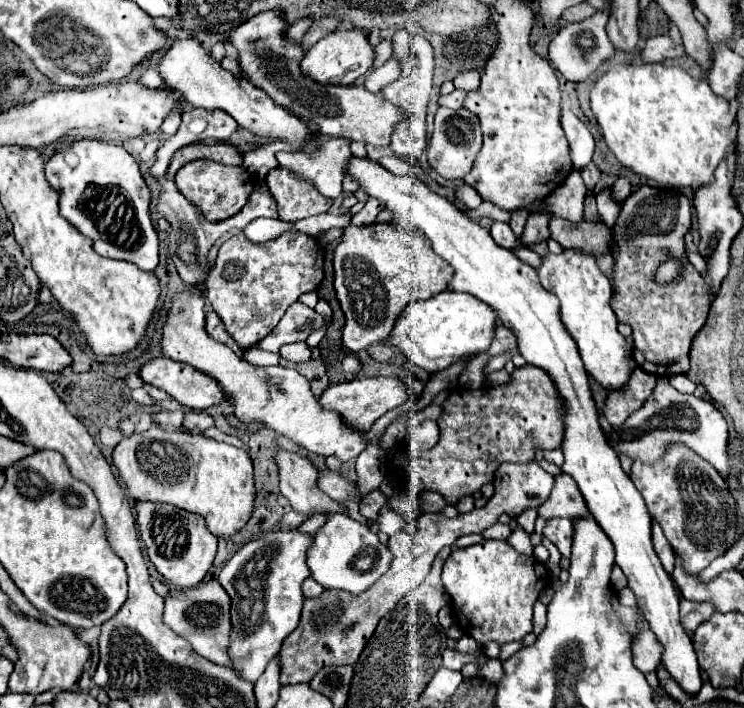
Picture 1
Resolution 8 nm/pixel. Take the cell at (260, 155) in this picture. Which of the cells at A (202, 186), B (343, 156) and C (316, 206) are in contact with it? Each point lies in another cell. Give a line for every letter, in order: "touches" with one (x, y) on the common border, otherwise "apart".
A: touches (246, 169)
B: touches (283, 151)
C: touches (268, 172)

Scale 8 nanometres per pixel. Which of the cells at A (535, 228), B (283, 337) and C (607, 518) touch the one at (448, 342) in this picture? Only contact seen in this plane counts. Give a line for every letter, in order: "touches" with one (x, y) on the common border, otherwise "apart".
A: apart
B: apart
C: touches (478, 299)

